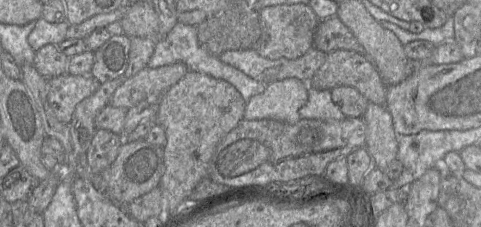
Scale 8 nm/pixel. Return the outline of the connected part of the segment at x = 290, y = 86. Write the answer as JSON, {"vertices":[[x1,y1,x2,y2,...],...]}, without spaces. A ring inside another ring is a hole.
{"vertices":[[286,78,267,84,261,94,246,103,244,119,273,119,289,124,299,121,299,109,308,99,308,83]]}

